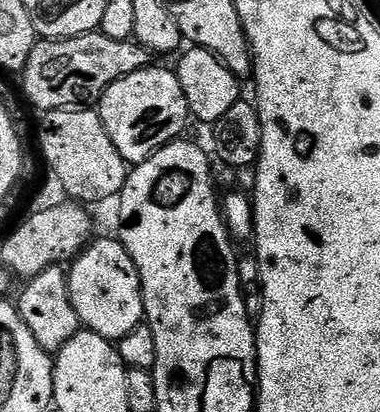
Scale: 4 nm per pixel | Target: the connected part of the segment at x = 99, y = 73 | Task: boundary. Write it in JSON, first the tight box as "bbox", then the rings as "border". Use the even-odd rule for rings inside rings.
{"bbox":[20,31,152,111],"border":[[[101,31],[42,39],[35,45],[28,63],[20,74],[22,89],[26,97],[41,111],[51,109],[73,109],[97,102],[102,92],[116,79],[132,75],[151,64],[152,54],[136,40],[117,41],[108,39]]]}

